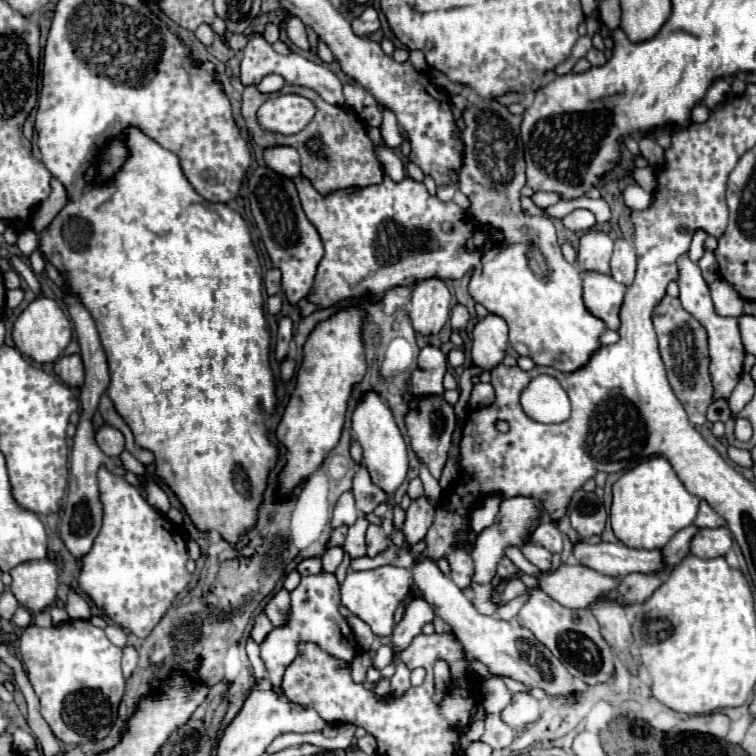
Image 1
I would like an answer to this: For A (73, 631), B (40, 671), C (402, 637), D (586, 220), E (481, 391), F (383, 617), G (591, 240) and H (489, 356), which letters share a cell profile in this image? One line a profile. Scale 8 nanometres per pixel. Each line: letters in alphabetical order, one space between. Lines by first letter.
A B
C
D
E
F
G
H

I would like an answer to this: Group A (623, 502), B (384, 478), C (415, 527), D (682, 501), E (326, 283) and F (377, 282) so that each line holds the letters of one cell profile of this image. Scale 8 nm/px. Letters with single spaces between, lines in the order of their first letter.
A D
B
C
E F

